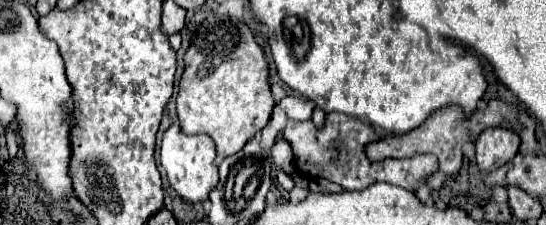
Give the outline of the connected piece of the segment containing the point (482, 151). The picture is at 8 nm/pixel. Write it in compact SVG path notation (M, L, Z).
M486 128L476 140L476 162L484 172L492 172L518 152L520 136L508 128Z

